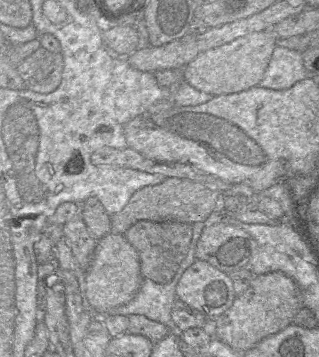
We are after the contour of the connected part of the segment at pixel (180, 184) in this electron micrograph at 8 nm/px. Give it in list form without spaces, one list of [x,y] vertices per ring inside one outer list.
[[[165,178],[159,184],[136,191],[121,211],[111,217],[111,233],[125,235],[138,221],[177,221],[194,224],[205,220],[220,206],[220,192],[188,179]]]

